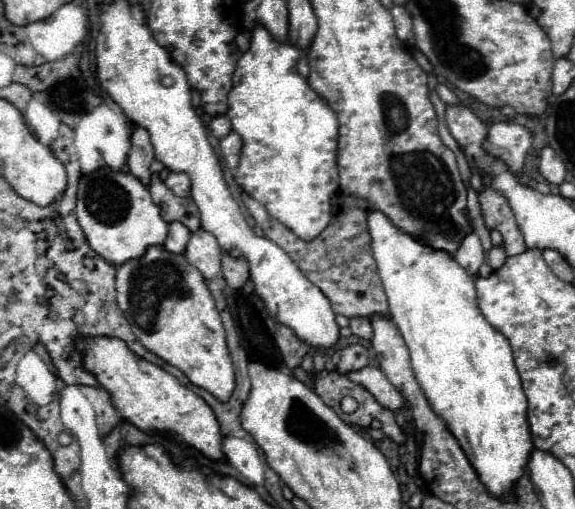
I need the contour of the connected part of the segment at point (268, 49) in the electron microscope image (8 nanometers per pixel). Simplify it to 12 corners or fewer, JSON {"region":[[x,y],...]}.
{"region":[[252,32],[228,92],[236,184],[302,240],[332,218],[336,112]]}

